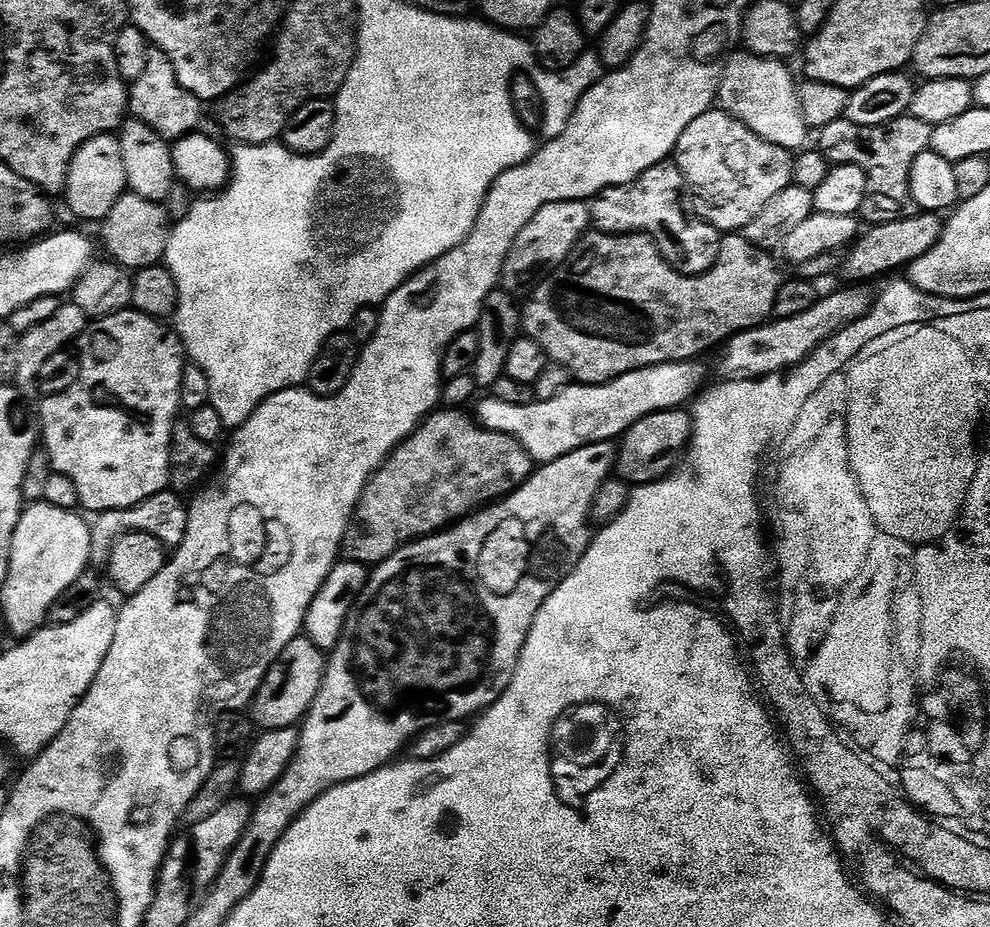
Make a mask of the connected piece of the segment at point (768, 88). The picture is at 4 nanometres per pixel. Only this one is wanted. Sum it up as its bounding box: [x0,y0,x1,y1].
[718,50,810,150]

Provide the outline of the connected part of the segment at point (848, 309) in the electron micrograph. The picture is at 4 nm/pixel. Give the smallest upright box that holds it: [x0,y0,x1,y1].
[720,286,873,378]

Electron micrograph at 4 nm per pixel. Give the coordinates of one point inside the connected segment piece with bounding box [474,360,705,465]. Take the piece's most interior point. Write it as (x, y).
(583, 414)

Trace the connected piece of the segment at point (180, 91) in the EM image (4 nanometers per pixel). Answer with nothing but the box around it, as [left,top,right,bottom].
[128,47,205,142]

